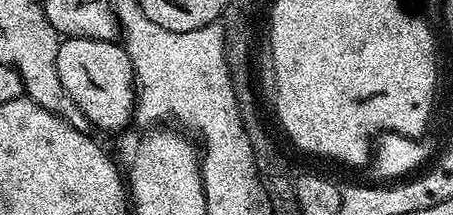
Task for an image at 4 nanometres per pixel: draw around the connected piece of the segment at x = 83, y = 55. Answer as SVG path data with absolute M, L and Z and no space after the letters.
M90 38L61 39L58 50L58 78L66 94L86 114L89 125L104 132L116 132L134 120L136 106L136 75L132 73L132 63L123 43L111 40L91 40Z

